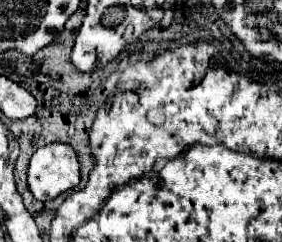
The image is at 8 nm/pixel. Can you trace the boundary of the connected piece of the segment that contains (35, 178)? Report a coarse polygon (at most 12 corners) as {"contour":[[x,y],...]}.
{"contour":[[70,145],[40,147],[28,167],[38,201],[56,199],[80,183]]}

